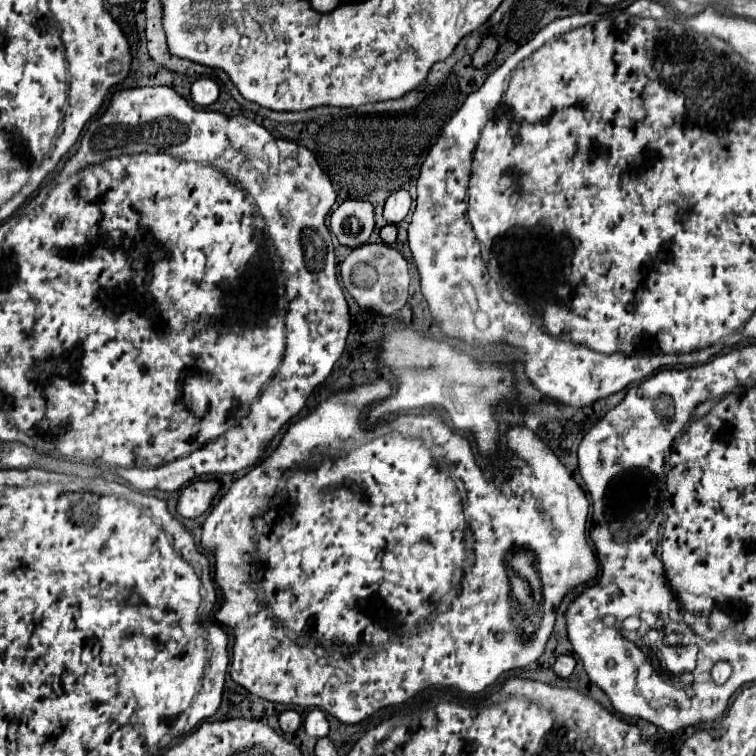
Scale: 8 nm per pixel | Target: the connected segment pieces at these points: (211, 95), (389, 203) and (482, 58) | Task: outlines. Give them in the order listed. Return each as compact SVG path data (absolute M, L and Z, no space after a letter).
M200 78L192 84L192 100L198 106L210 106L212 102L216 102L218 94L220 94L220 88L212 78Z
M398 190L398 192L392 192L386 200L386 206L384 206L384 218L388 224L398 224L402 222L408 212L410 212L410 204L412 204L412 198L406 190Z
M486 36L474 54L474 60L472 60L474 66L482 68L484 64L488 64L494 58L496 50L498 50L498 40L494 36Z

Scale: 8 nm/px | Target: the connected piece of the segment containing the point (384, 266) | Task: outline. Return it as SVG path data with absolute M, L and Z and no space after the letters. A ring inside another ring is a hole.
M364 244L360 248L354 248L348 258L342 262L342 282L344 288L350 292L350 296L358 302L362 310L374 310L380 314L394 314L398 312L406 302L408 302L408 284L410 284L410 274L408 274L408 264L402 258L402 254L396 248L390 248L386 244ZM358 264L370 264L376 270L376 282L370 288L360 288L352 282L352 272Z

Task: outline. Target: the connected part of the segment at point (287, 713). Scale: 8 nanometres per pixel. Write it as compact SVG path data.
M284 710L284 712L278 716L278 720L280 720L282 732L294 734L294 732L302 726L302 718L300 718L300 714L294 712L294 710Z

